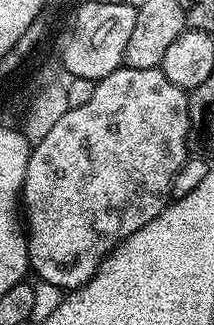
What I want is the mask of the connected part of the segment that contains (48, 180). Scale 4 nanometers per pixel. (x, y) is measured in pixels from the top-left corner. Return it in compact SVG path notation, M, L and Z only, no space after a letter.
M121 67L115 69L110 75L106 75L102 80L95 82L91 89L92 94L81 105L73 104L66 111L66 115L62 115L62 119L58 119L58 123L54 123L54 128L48 132L46 139L37 141L31 146L28 166L26 167L26 179L22 190L22 213L23 216L24 213L28 216L26 236L28 238L28 264L31 272L37 273L35 276L39 280L65 291L71 291L85 285L96 274L98 267L107 259L108 254L121 241L134 235L134 231L146 227L150 223L150 219L157 217L169 205L170 198L173 196L172 184L175 183L176 176L179 175L180 168L183 167L188 153L190 154L192 118L190 104L188 105L189 94L185 90L174 87L174 83L170 83L170 79L166 79L166 75L160 68L130 69Z

